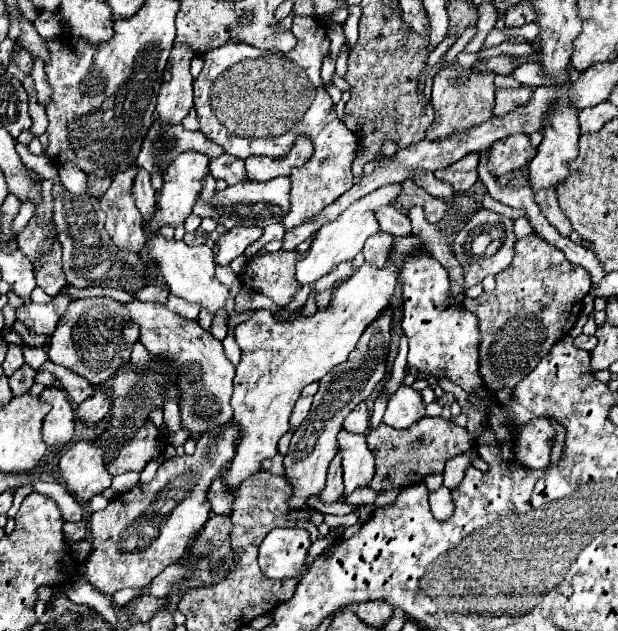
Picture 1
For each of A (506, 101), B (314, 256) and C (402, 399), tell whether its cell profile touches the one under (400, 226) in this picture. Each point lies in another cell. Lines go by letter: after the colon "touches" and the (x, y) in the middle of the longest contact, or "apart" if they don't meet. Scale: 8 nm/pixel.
A: apart
B: touches (376, 218)
C: apart

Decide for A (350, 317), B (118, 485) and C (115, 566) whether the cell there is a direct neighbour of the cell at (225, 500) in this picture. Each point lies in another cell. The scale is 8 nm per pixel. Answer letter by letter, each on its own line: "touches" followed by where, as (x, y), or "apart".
A: touches (226, 486)
B: apart
C: touches (206, 494)

